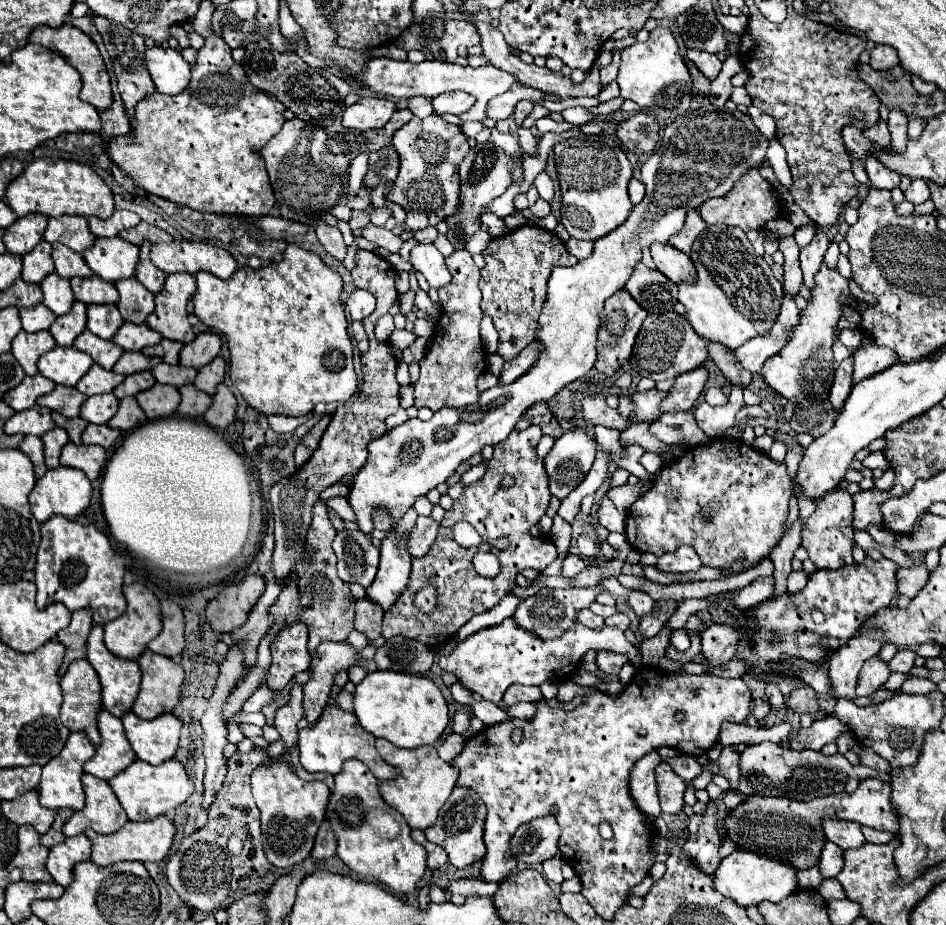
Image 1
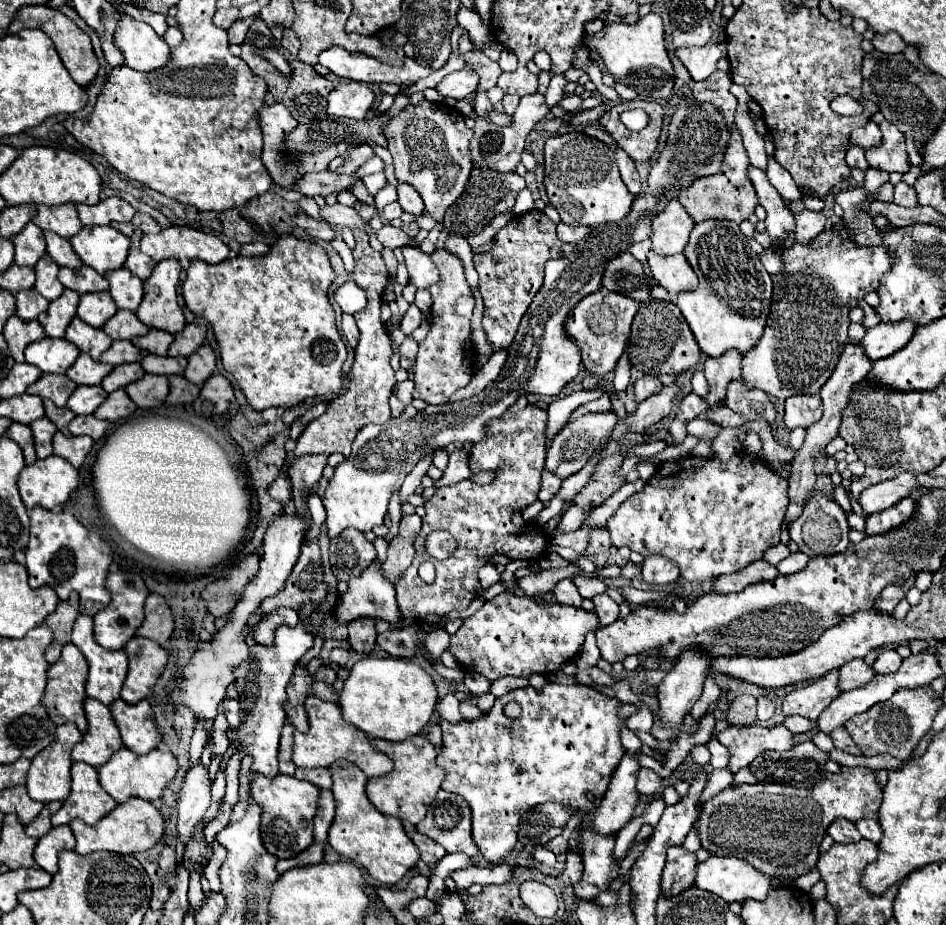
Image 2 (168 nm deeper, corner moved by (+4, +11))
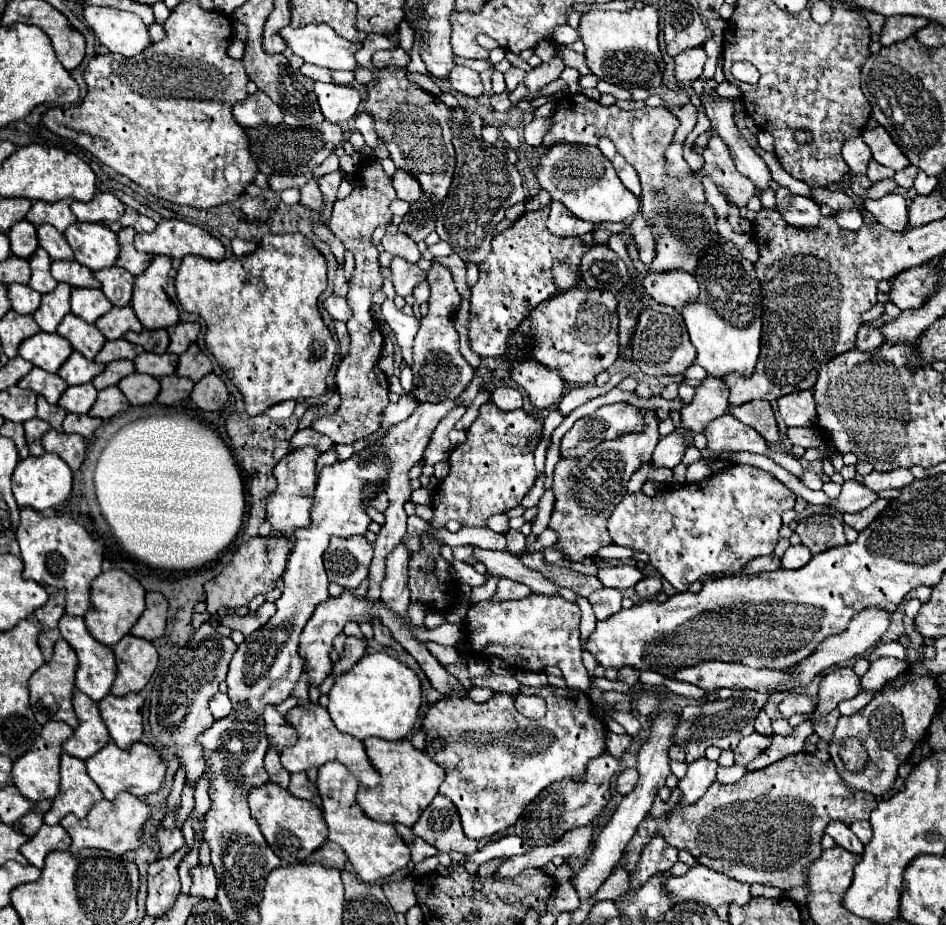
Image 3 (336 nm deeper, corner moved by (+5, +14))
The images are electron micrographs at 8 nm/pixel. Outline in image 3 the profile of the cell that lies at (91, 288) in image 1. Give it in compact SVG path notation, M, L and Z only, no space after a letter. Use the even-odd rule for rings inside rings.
M76 260L52 262L52 276L58 282L70 284L72 288L100 288L98 280L94 278L94 272L90 272L86 266L78 264Z

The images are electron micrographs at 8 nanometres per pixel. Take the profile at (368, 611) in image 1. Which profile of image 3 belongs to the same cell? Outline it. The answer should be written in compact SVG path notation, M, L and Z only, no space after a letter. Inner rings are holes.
M348 636L346 638L346 648L340 654L340 660L332 666L332 672L336 676L340 676L342 672L350 670L350 666L354 666L364 654L366 654L366 640L364 638L356 638L356 636Z

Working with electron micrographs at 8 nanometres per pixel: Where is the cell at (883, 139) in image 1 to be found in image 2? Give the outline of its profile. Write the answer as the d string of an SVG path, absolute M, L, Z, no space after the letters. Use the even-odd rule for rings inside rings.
M869 121L865 127L855 129L855 133L851 133L851 143L863 147L865 151L875 147L879 141L881 141L881 131L879 131L879 125L873 121Z

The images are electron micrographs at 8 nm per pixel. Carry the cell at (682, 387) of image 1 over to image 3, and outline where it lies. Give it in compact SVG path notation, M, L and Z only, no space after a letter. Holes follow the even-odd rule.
M654 408L642 410L646 420L646 430L640 434L624 434L622 438L602 442L590 450L584 458L562 458L554 470L554 494L556 504L550 520L550 528L558 532L558 546L564 556L570 556L574 562L596 556L600 548L610 544L606 532L606 522L614 506L624 498L626 484L630 476L646 462L650 462L652 452L658 444L658 414Z

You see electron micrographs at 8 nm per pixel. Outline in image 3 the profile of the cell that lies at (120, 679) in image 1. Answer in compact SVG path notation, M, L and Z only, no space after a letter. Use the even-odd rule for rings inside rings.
M62 616L60 618L60 634L62 638L76 650L78 654L78 670L76 670L76 688L82 690L84 694L88 694L94 702L100 702L106 694L110 694L110 686L114 684L114 674L118 674L116 670L116 658L112 648L100 644L98 640L94 640L84 624L84 618L80 616Z

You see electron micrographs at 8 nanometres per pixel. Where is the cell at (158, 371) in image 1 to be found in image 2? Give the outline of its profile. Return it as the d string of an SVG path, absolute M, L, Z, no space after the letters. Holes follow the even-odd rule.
M145 355L141 361L141 367L145 373L155 373L155 375L181 375L187 367L185 357L159 357L159 355Z

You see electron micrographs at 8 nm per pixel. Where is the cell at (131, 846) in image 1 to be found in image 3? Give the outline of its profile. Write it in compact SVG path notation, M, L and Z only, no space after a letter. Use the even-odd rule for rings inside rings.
M130 792L128 794L122 794L120 800L100 800L92 806L92 810L88 812L86 818L76 818L74 814L68 814L60 820L60 826L70 834L72 838L72 844L70 844L70 852L78 852L82 848L98 848L98 850L108 850L108 852L114 852L114 854L124 854L128 850L134 850L134 848L140 848L144 844L142 840L142 828L146 824L146 820L152 818L152 810L150 806L132 796Z

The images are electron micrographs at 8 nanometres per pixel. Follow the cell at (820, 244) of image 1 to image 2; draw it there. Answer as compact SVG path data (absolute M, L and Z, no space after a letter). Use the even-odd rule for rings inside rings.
M803 199L791 201L789 209L795 217L795 239L797 239L797 243L805 245L825 229L825 221L827 221L825 215L817 213L817 211L809 211L803 205Z

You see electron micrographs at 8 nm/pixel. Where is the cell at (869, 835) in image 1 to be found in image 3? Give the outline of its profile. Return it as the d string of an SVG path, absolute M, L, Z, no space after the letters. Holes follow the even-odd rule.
M858 820L858 822L854 822L850 828L852 828L852 832L860 838L862 844L868 844L868 842L870 842L870 838L872 838L870 822L866 822L866 820Z

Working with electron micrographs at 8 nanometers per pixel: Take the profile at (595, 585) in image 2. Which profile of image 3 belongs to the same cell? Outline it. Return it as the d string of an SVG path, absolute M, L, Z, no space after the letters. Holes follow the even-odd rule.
M624 564L624 566L614 566L614 568L612 566L604 566L604 568L600 568L596 578L602 582L604 588L626 590L626 588L634 586L642 578L642 574L638 572L636 566Z

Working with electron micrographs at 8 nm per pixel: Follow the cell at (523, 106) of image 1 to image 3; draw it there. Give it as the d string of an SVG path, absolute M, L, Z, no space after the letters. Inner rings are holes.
M508 92L492 94L492 96L490 96L490 104L492 104L492 108L498 110L498 112L506 112L506 110L512 108L512 102L510 102L510 98L508 98Z

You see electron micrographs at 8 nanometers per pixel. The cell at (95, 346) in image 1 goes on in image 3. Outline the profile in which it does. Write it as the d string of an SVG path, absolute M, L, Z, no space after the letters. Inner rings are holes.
M74 314L64 316L64 320L58 326L58 334L66 338L72 344L72 348L82 352L88 360L94 360L94 356L106 342L104 334L94 324L86 324Z

